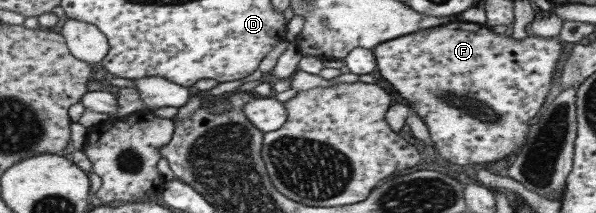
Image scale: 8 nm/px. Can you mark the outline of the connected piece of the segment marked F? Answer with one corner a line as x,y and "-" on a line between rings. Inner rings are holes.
458,19
450,21
450,23
442,25
442,27
432,27
432,29
426,31
416,31
416,33
410,35
402,35
398,39
382,43
381,46
374,47
372,50
374,50
376,62
378,62
380,75
404,97
411,109
420,115
428,128
430,138
440,157
452,164
463,166
468,164
500,163
515,154
516,151
520,153
526,146
526,141
528,141
531,132
530,119
534,119
542,111
544,103
548,101
548,95
550,95
552,85
556,81
556,75
558,75
558,65
560,65
560,61
563,61
562,53
566,55
566,49
564,49
562,42
558,41
558,37
549,38
535,35
526,37
524,40
516,40
510,36
494,33
488,25

